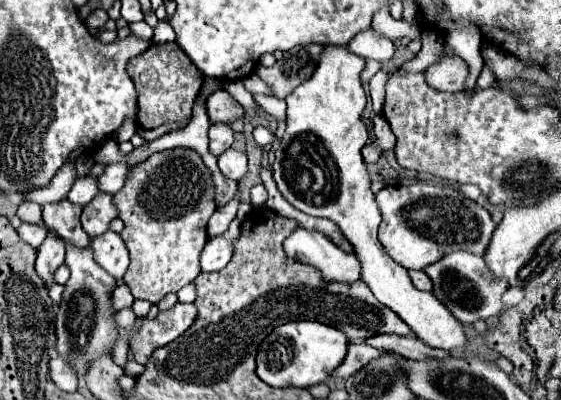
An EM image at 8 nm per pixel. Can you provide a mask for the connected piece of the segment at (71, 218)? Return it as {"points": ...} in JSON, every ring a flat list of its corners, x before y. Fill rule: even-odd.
{"points":[[68,199,42,205,42,217,48,229,54,229,62,239,76,243,78,247,86,247,90,239,80,227,80,213,82,207,70,203]]}

